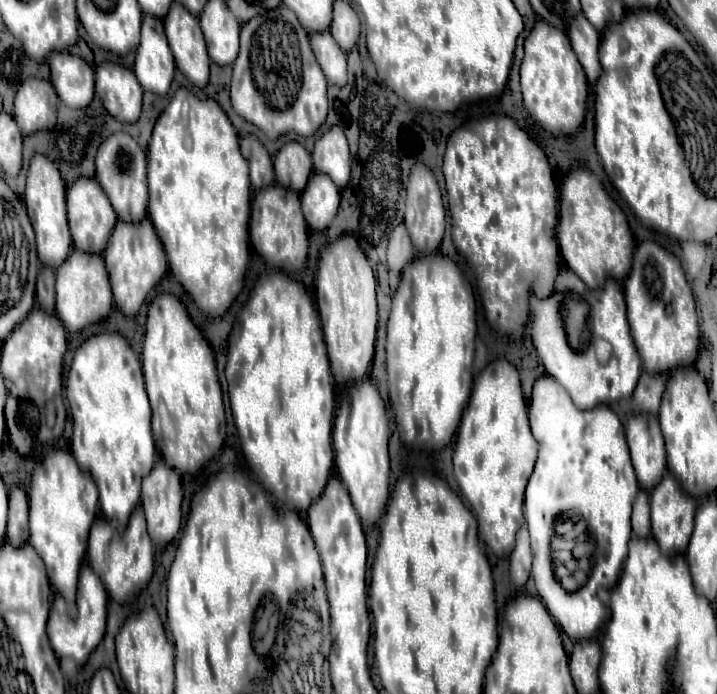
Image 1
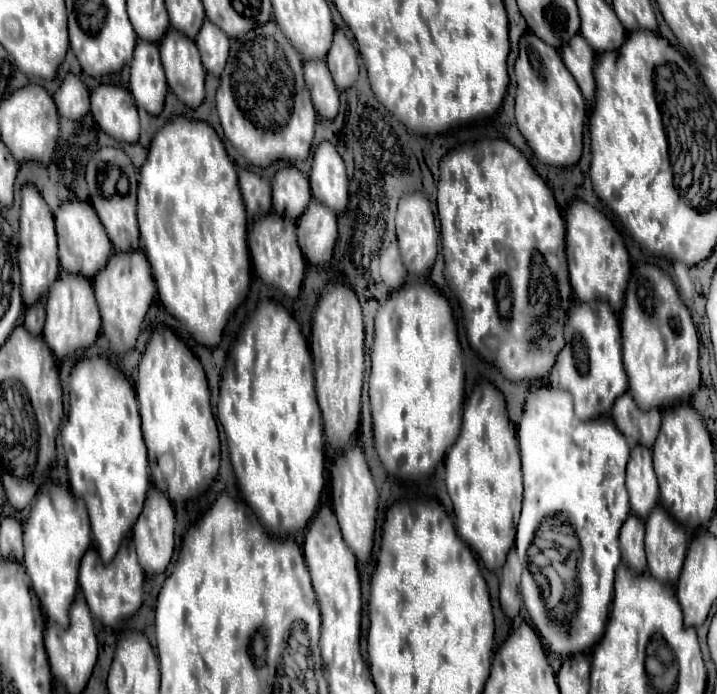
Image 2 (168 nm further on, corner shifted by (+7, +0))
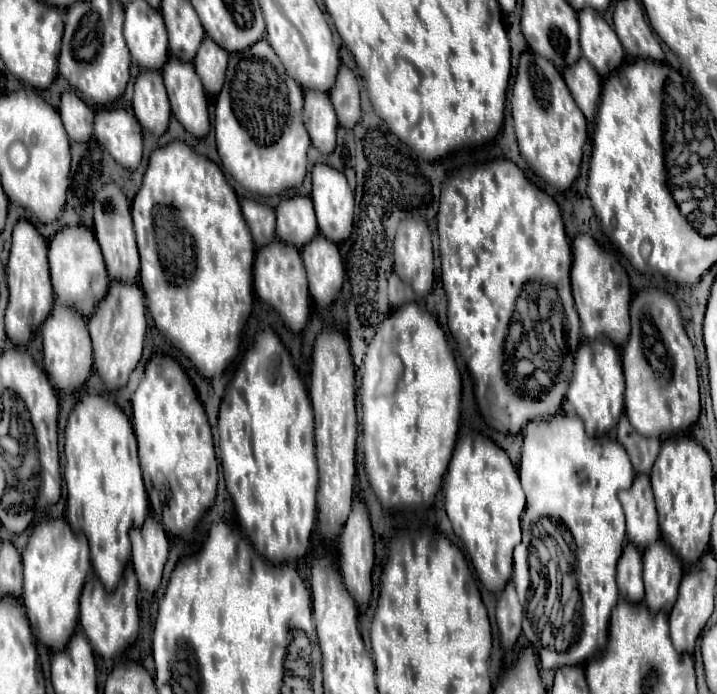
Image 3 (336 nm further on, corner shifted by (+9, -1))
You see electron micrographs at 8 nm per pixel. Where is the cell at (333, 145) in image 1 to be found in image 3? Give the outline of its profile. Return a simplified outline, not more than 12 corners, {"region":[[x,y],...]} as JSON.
{"region":[[327,163],[313,167],[319,231],[335,243],[353,231],[353,191]]}

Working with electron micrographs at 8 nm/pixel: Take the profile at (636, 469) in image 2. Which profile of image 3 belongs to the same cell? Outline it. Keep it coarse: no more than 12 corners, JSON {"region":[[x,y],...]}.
{"region":[[649,475],[619,497],[627,537],[639,549],[659,539]]}

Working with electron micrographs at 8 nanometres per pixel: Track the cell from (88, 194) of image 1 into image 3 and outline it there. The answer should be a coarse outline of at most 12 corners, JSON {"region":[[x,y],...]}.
{"region":[[85,225],[49,241],[55,299],[89,317],[109,285]]}

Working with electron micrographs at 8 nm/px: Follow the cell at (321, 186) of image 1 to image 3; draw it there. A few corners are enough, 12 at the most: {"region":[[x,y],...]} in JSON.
{"region":[[317,233],[301,247],[311,297],[327,307],[343,285],[339,247]]}

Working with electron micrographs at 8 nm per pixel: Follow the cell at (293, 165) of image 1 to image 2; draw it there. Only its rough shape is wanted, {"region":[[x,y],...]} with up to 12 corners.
{"region":[[295,166],[273,178],[273,212],[299,220],[311,200]]}

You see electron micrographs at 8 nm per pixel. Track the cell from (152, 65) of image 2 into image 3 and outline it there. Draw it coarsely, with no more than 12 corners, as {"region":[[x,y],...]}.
{"region":[[141,69],[133,111],[145,129],[163,135],[171,107],[161,73]]}

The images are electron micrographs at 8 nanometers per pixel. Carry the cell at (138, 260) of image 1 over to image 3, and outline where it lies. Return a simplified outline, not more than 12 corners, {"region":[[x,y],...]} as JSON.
{"region":[[111,281],[89,319],[95,367],[123,387],[143,353],[143,289]]}

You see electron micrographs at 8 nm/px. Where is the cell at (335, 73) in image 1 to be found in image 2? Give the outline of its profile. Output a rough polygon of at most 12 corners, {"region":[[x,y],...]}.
{"region":[[323,60],[307,62],[305,86],[317,114],[335,120],[339,92]]}

